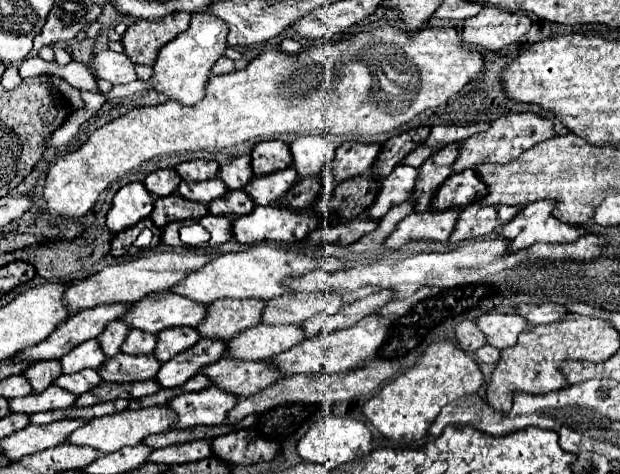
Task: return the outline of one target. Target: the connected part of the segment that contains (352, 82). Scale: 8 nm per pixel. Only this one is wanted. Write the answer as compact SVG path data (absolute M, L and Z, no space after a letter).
M383 26L379 30L359 32L335 44L317 44L299 54L285 54L279 50L263 52L243 70L235 70L223 76L211 76L205 98L195 106L183 106L175 100L169 100L159 106L135 108L129 114L95 130L77 152L59 158L49 168L45 182L47 212L67 218L85 216L97 202L97 196L115 178L163 154L179 154L187 150L223 150L247 140L275 140L303 134L385 134L411 122L413 116L417 116L421 110L445 104L481 70L483 54L479 54L477 48L465 44L455 28L423 28L417 32L409 32L401 26Z

